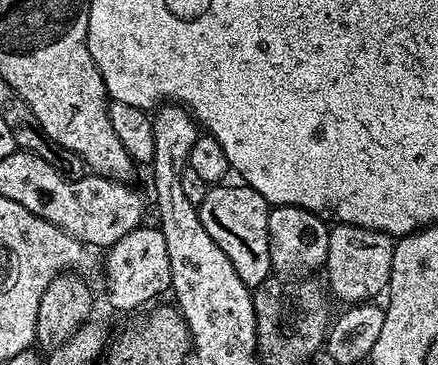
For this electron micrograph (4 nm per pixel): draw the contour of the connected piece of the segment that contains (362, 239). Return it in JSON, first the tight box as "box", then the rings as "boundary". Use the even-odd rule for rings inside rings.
{"box":[324,223,395,305],"boundary":[[[335,223],[330,228],[328,258],[324,265],[324,280],[329,291],[346,300],[347,305],[373,301],[381,292],[383,295],[390,282],[395,243],[395,237],[375,228]]]}

